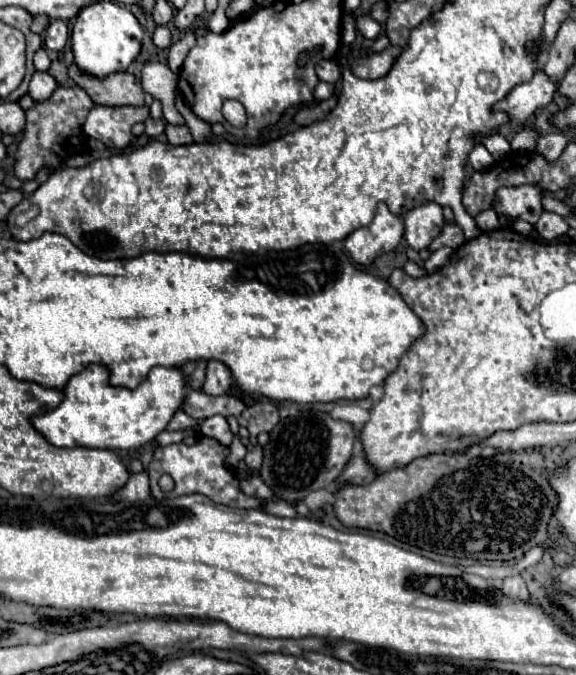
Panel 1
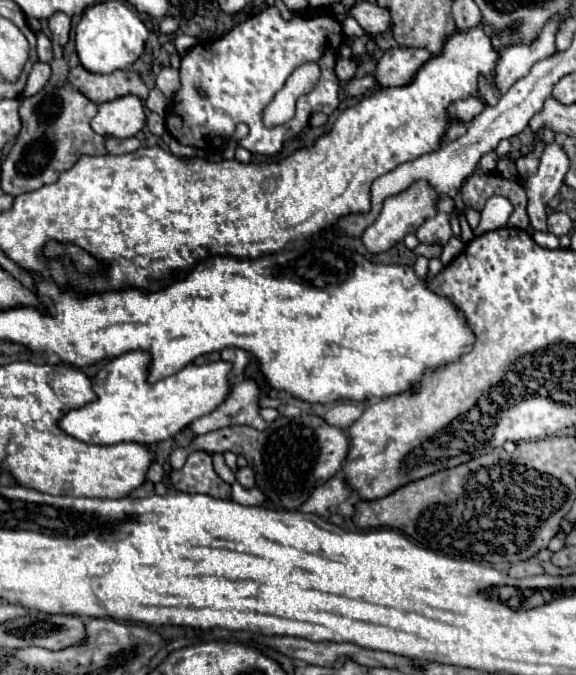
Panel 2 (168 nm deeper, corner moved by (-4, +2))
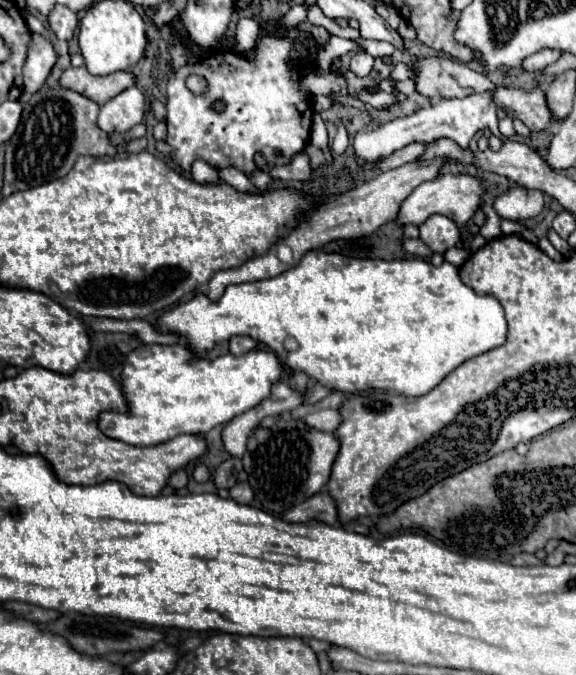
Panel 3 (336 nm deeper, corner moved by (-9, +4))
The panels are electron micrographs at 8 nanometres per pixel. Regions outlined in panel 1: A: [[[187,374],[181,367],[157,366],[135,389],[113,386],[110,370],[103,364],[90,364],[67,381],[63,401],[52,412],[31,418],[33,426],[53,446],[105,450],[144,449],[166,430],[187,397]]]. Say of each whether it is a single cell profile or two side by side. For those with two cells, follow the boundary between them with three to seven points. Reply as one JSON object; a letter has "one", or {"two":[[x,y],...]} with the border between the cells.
{"A":"one"}

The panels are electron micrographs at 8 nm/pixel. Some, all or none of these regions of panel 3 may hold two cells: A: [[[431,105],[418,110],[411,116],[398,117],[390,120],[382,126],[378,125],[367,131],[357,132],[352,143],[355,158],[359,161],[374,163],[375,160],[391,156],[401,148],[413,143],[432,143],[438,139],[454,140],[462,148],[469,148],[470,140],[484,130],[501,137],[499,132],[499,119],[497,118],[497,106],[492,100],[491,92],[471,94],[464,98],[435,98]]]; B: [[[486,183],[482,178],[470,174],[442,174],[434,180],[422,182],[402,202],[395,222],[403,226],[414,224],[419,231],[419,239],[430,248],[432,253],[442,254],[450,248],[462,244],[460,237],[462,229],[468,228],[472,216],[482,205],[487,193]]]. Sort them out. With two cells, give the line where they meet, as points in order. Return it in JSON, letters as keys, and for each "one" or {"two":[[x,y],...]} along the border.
{"A":"one","B":{"two":[[416,226],[433,213],[440,213],[447,215],[462,228]]}}

